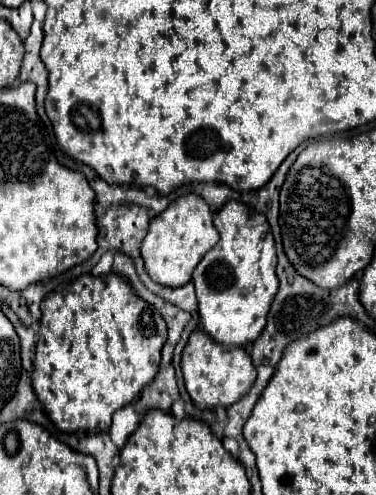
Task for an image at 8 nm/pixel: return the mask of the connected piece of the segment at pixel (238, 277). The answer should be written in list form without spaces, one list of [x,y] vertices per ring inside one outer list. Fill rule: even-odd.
[[[229,201],[223,205],[223,209],[215,213],[215,227],[221,237],[193,271],[201,327],[217,343],[245,347],[265,329],[267,313],[279,287],[275,275],[275,241],[265,215],[241,201]]]

